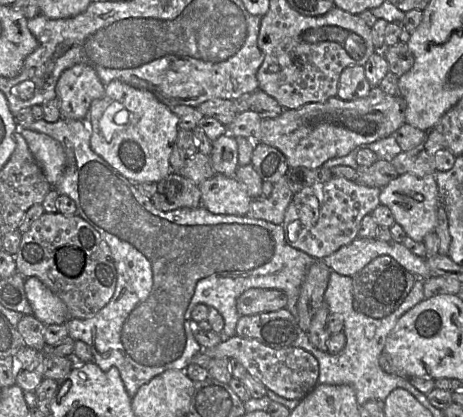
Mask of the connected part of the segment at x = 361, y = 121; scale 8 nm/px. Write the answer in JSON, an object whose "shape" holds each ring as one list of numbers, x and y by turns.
{"shape":[[372,87,369,94,362,98,342,100,334,96,323,102,284,109,275,118,262,119,259,142,281,151,289,167,316,169,330,159,346,156,353,150,366,148,368,144,392,136,404,124,403,100]]}

